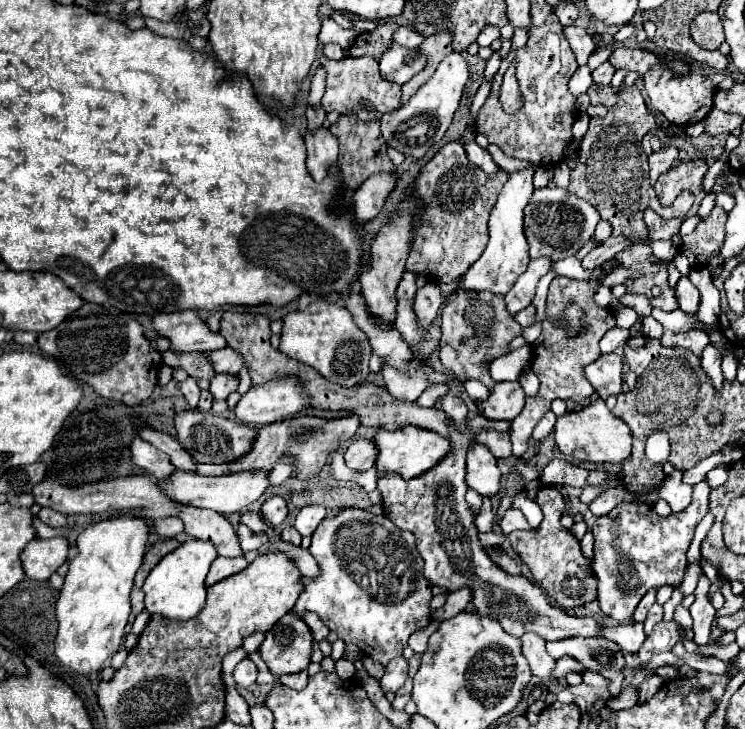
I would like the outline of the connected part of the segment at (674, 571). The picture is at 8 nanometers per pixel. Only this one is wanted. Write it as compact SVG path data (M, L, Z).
M707 481L693 485L691 505L681 513L671 513L669 517L657 515L649 503L633 501L629 505L617 505L611 513L595 521L593 569L599 579L597 601L607 617L615 621L629 621L649 589L681 585L687 567L687 549L691 545L695 527L709 511L709 493L711 487Z

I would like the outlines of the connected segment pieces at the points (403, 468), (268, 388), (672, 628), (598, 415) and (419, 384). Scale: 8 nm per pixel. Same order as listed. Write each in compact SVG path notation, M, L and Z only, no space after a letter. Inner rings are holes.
M403 427L395 433L377 431L373 439L379 445L379 457L375 463L379 477L393 471L399 473L403 479L413 479L433 469L439 461L443 461L451 453L451 443L447 439L441 439L441 435L433 435L433 431L421 431L417 427Z
M275 379L265 385L253 385L241 395L233 413L245 425L265 427L307 409L309 397L297 379Z
M677 587L673 591L673 597L663 605L665 615L663 621L657 623L657 627L653 627L653 633L645 639L645 643L639 649L639 659L641 663L647 663L655 653L663 653L663 651L671 651L671 647L681 641L681 633L679 633L679 623L673 619L673 611L675 607L681 603L683 595L681 589Z
M597 399L593 401L589 407L583 407L581 411L575 413L567 413L563 417L557 419L555 423L555 441L557 447L563 455L573 457L575 461L583 461L583 463L621 463L625 459L629 459L631 455L631 431L629 427L615 417L605 401Z
M411 359L407 373L397 373L397 369L384 365L382 369L386 389L399 401L414 402L429 387L437 383L449 383L445 373L433 369L427 361Z

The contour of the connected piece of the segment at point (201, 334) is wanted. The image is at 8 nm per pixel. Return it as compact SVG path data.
M195 311L155 315L153 329L157 331L157 335L167 337L171 341L171 349L175 353L215 351L225 347L223 335L211 333Z

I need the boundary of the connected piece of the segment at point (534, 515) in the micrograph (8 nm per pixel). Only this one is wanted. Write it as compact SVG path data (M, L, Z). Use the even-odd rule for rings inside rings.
M525 489L514 496L511 507L520 509L532 527L538 527L543 519L540 507L527 497Z

